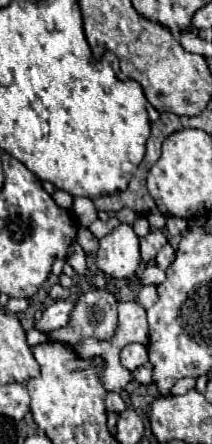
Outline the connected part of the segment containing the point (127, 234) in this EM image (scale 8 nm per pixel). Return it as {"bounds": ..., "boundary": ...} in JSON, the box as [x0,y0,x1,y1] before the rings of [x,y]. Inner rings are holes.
{"bounds":[96,225,140,279],"boundary":[[[118,225],[106,237],[100,239],[100,247],[96,253],[96,265],[102,273],[112,275],[116,279],[128,279],[140,267],[140,247],[138,235],[132,225]]]}

